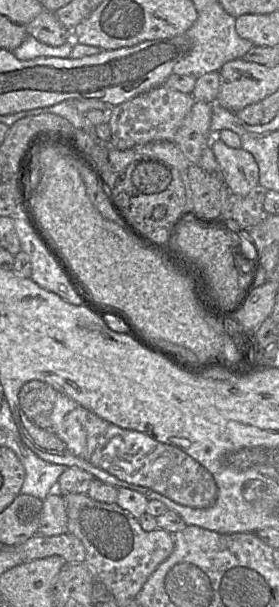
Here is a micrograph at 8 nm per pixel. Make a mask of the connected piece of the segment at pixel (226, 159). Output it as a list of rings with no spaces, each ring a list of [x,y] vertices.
[[[217,137],[212,140],[211,148],[230,193],[246,196],[259,186],[259,167],[251,153],[242,148],[231,148]]]

